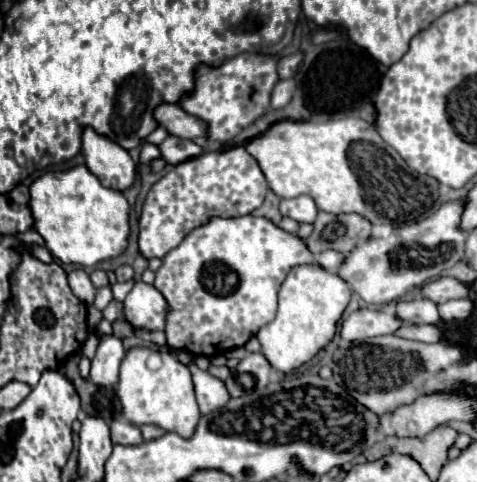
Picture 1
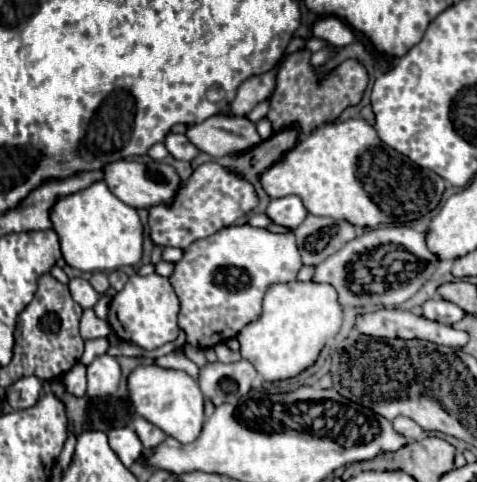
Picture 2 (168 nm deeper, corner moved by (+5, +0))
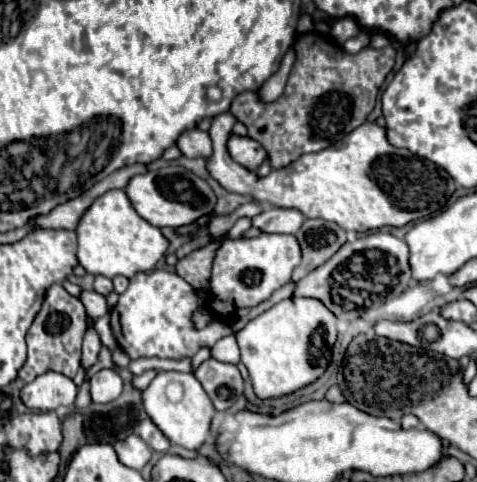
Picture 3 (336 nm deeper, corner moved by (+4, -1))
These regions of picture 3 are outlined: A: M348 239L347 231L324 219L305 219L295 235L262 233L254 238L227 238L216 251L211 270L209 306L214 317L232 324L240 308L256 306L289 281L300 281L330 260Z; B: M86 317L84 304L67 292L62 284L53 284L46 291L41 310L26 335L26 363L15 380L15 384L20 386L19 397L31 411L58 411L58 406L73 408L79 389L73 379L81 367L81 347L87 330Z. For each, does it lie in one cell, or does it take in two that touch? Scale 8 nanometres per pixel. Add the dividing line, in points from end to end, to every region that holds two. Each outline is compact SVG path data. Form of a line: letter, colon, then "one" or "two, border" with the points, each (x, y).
A: two, border (295, 234), (300, 249), (300, 262), (290, 274), (291, 280)
B: two, border (72, 379), (63, 373), (50, 370), (37, 375), (28, 383), (20, 386)

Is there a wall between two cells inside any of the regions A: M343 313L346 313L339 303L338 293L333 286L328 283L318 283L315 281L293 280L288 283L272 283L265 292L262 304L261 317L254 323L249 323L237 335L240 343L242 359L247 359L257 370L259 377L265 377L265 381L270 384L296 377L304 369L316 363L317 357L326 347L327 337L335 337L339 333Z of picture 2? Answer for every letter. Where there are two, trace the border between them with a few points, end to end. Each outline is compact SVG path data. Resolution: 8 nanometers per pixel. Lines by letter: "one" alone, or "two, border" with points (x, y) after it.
A: one

